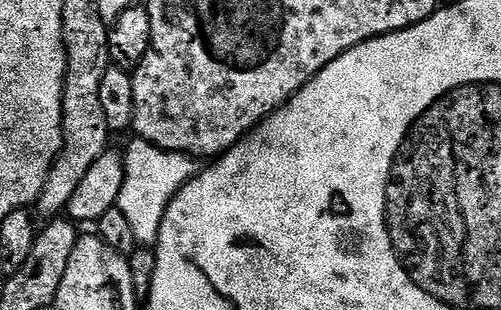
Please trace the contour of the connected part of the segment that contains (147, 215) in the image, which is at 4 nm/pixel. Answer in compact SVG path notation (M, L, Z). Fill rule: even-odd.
M138 137L132 140L127 151L125 150L127 176L123 187L121 210L125 213L125 217L129 217L129 225L133 225L136 244L151 245L158 240L167 206L183 186L195 178L197 163L192 156L185 155L181 151L166 151Z

